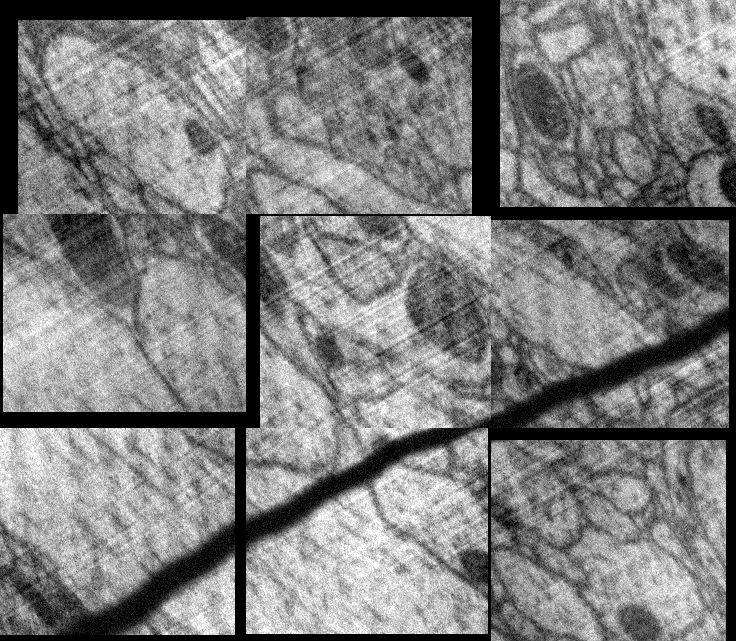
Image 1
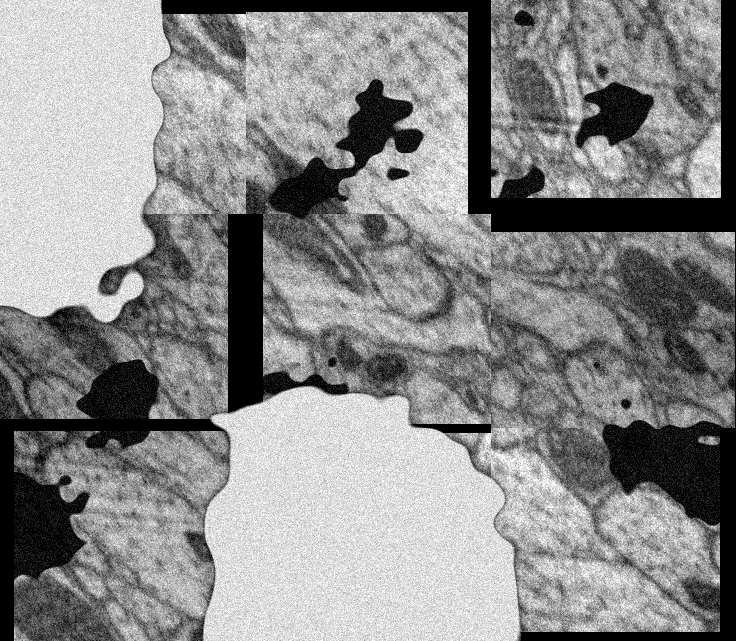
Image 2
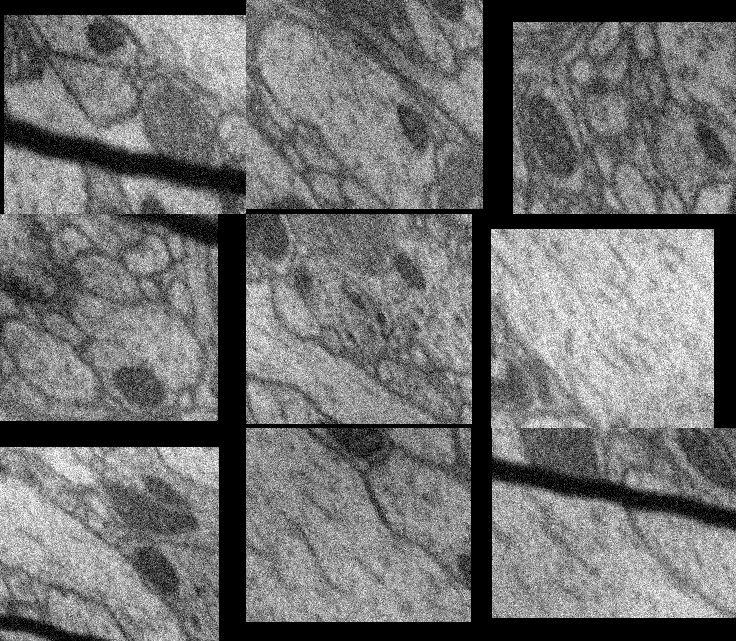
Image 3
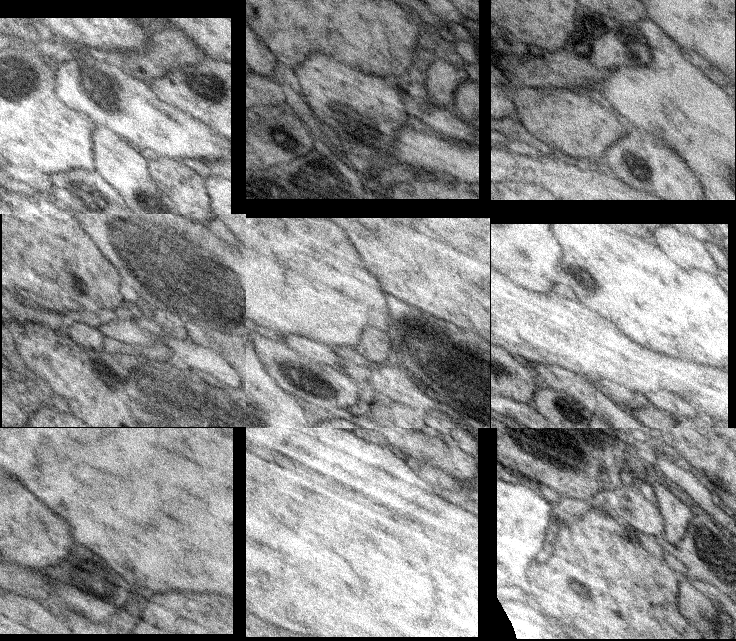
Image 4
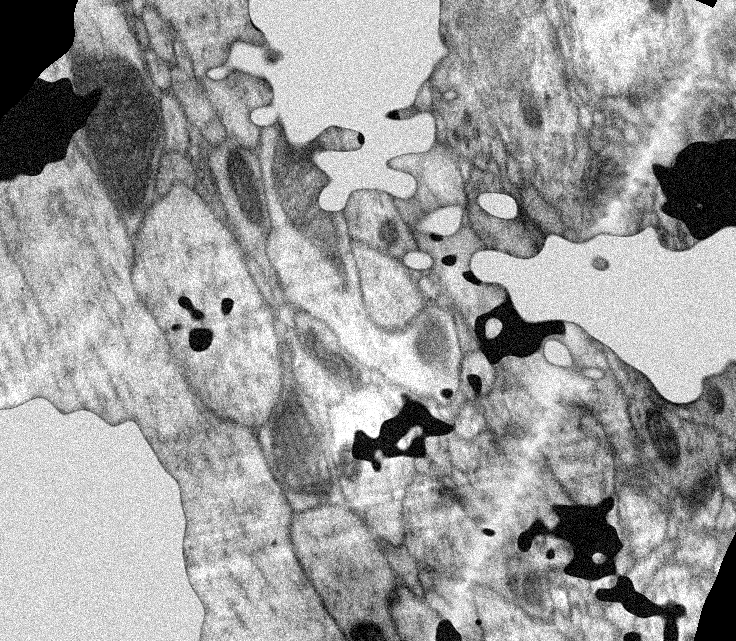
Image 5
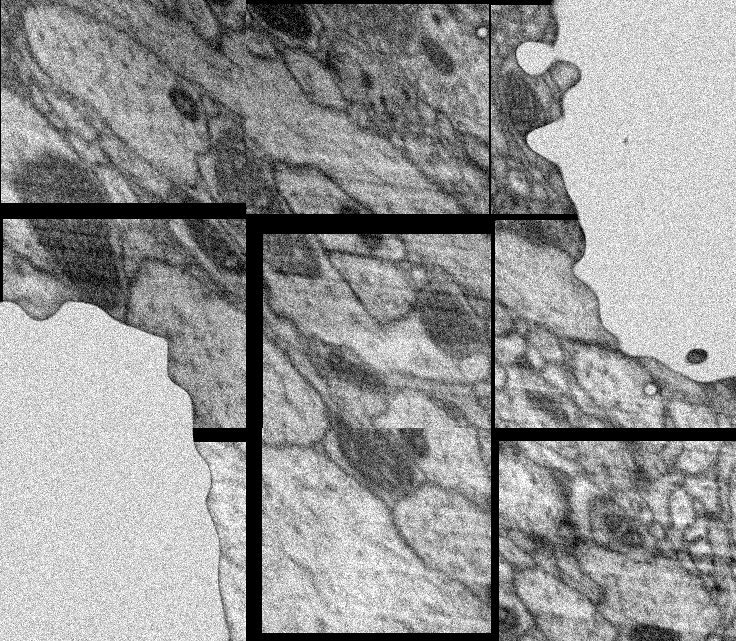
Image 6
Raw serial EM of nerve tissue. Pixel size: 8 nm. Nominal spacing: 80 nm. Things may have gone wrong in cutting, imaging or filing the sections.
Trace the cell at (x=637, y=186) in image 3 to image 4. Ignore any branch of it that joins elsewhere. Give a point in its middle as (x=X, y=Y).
(x=643, y=514)

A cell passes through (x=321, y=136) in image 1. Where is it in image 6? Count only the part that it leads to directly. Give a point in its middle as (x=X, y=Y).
(x=322, y=84)

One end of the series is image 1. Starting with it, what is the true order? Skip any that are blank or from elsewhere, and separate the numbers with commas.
1, 3, 6, 5, 2, 4

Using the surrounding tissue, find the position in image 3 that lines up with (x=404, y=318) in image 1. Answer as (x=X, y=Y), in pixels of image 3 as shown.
(x=131, y=132)

